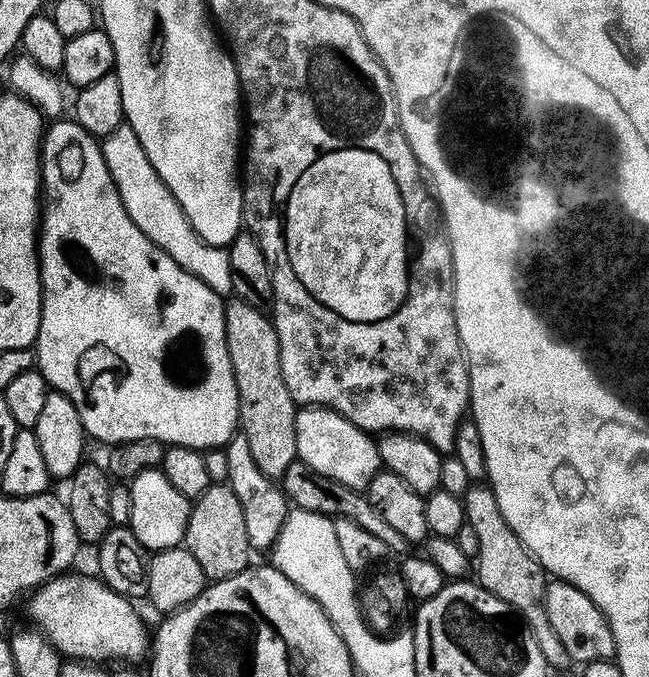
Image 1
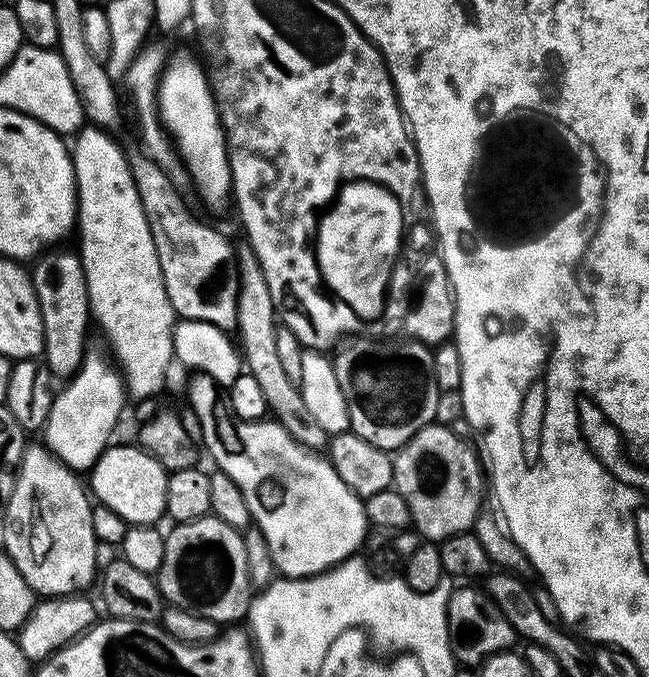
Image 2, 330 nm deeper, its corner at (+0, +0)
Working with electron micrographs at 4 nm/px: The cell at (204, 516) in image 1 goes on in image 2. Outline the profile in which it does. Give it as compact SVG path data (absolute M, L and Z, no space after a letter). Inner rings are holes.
M209 514L198 518L197 520L191 520L185 524L176 524L173 527L173 532L170 531L164 537L164 553L162 554L162 566L158 573L158 587L160 595L171 607L181 608L182 610L190 610L194 614L198 614L202 618L210 618L216 624L221 626L232 626L237 622L243 621L248 614L248 608L252 604L252 597L254 595L254 587L251 582L250 570L247 569L246 562L246 546L244 545L244 537L241 529L235 528L233 525L228 525L225 521L222 521L216 515Z

